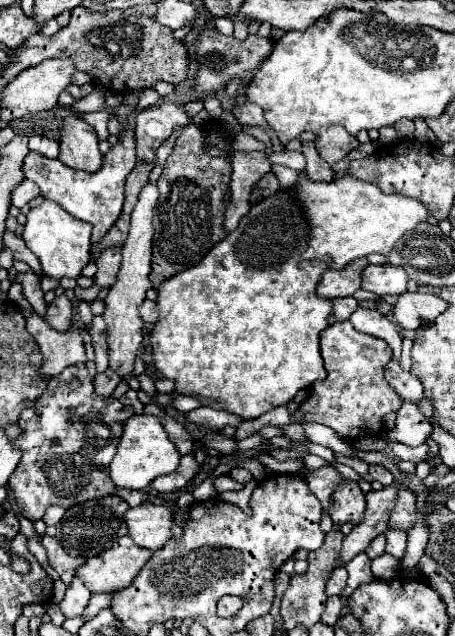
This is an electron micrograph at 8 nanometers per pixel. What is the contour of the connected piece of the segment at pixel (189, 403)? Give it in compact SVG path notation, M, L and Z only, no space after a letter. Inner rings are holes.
M178 396L178 398L172 402L172 406L174 406L176 410L182 410L182 412L192 412L192 410L200 408L202 404L200 404L200 400L196 400L196 398L192 398L192 396Z

